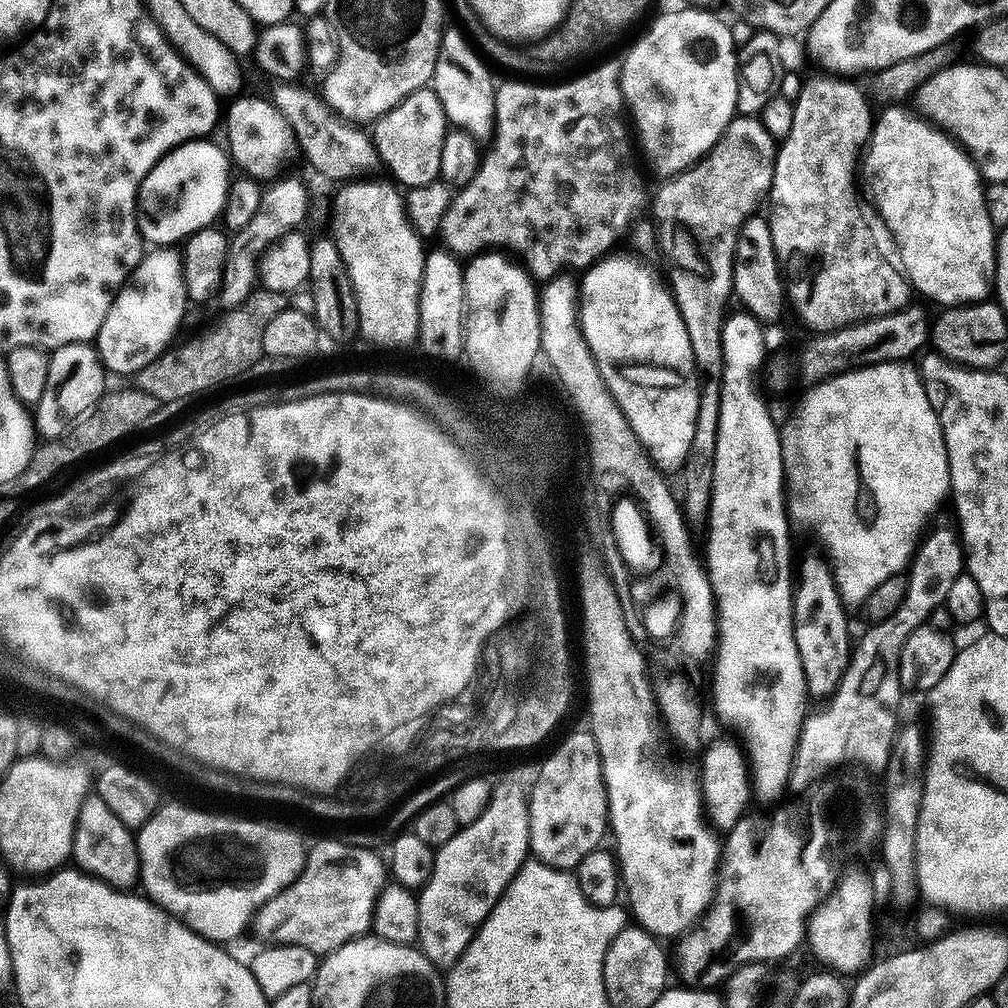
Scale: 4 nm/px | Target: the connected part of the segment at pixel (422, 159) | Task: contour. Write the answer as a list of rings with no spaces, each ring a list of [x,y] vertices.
[[[425,86],[410,93],[400,104],[375,121],[370,135],[376,144],[380,163],[387,170],[397,185],[405,184],[405,189],[424,188],[433,184],[440,176],[442,162],[442,142],[450,131],[448,116],[444,104],[438,102],[431,87]]]

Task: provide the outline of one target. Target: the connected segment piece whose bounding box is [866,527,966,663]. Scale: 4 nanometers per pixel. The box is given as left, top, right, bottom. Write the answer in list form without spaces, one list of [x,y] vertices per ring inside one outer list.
[[[955,527],[936,528],[932,533],[930,532],[919,541],[906,569],[908,585],[904,588],[904,597],[901,598],[896,613],[886,617],[881,624],[874,625],[872,629],[867,629],[866,637],[871,641],[892,640],[892,644],[888,643],[888,648],[880,648],[880,652],[884,652],[885,660],[892,656],[892,660],[900,662],[900,652],[905,642],[925,627],[923,624],[931,618],[932,611],[943,605],[946,594],[950,594],[950,586],[954,586],[954,582],[965,571],[964,549],[957,529]]]

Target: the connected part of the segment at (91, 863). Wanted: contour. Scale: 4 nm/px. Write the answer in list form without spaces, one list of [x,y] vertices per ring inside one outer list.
[[[90,794],[82,802],[76,819],[76,829],[72,835],[72,854],[77,869],[109,884],[111,888],[131,889],[132,883],[140,880],[140,853],[136,850],[136,840],[129,828],[110,811],[110,806],[102,798]]]

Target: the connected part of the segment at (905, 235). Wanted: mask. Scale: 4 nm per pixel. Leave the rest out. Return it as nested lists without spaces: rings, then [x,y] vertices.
[[[888,106],[883,109],[885,112],[875,117],[872,125],[872,135],[868,138],[866,151],[862,156],[862,172],[868,175],[868,188],[872,191],[872,200],[876,203],[876,208],[880,211],[880,216],[884,219],[884,224],[888,227],[888,232],[892,235],[892,240],[896,243],[896,252],[900,255],[898,259],[899,267],[902,269],[909,285],[916,288],[928,300],[933,300],[940,306],[963,306],[984,302],[989,299],[994,288],[994,277],[996,274],[996,241],[997,233],[994,231],[990,218],[988,217],[988,207],[984,201],[985,185],[979,168],[976,167],[971,156],[948,135],[947,132],[940,131],[927,119],[921,118],[915,111],[907,112],[904,106]]]

